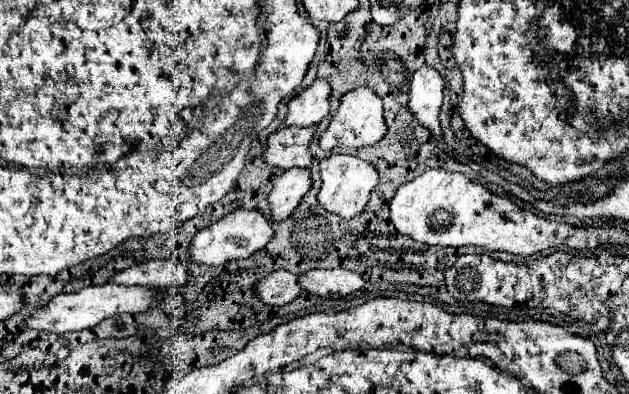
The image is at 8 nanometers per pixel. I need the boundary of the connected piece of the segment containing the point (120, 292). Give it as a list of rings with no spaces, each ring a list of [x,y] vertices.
[[[104,283],[104,285],[92,285],[84,287],[78,293],[66,293],[66,295],[56,295],[44,309],[36,309],[34,315],[26,319],[26,325],[36,331],[44,333],[66,333],[66,331],[82,331],[98,325],[102,319],[120,315],[120,313],[138,313],[146,311],[156,303],[156,297],[162,289],[150,291],[146,287],[124,287],[124,285],[114,285],[114,283]]]

